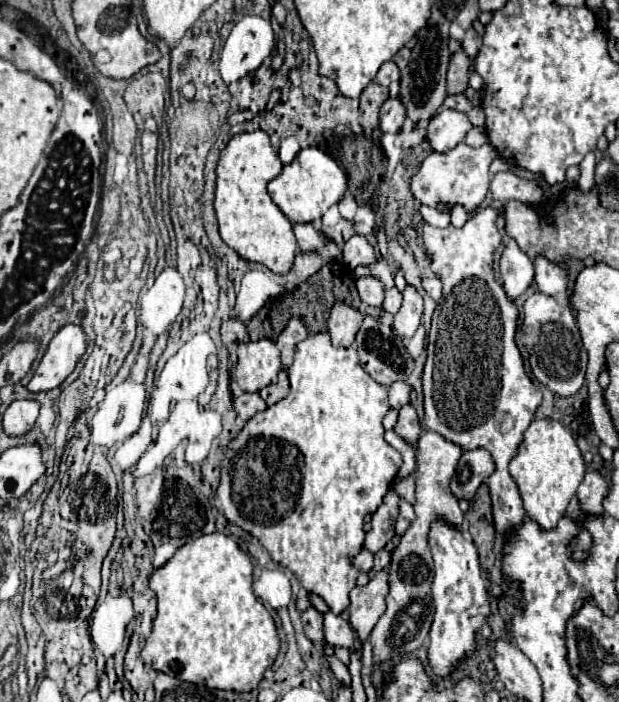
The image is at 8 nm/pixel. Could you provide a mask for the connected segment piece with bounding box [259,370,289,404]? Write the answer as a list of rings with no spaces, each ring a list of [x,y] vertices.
[[[281,370],[279,382],[277,382],[277,384],[271,384],[271,386],[265,386],[259,394],[261,394],[261,398],[263,398],[267,404],[275,404],[275,402],[279,402],[281,398],[285,398],[285,396],[289,394],[289,378],[287,378],[287,372]]]

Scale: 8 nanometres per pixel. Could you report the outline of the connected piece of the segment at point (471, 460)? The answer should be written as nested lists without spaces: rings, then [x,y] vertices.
[[[465,450],[459,458],[457,470],[451,478],[451,492],[461,500],[471,500],[477,488],[493,474],[495,462],[487,450]]]

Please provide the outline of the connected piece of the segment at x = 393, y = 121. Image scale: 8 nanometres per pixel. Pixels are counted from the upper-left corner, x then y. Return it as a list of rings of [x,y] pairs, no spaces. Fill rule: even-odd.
[[[389,98],[381,108],[379,108],[379,128],[385,134],[395,134],[401,130],[405,122],[405,108],[399,98]]]

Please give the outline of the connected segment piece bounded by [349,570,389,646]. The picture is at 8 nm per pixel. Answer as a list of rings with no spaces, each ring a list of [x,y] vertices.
[[[385,570],[377,572],[367,586],[355,586],[349,594],[350,624],[359,634],[361,646],[367,642],[369,632],[377,624],[377,620],[385,614],[385,594],[387,594],[387,578]]]

